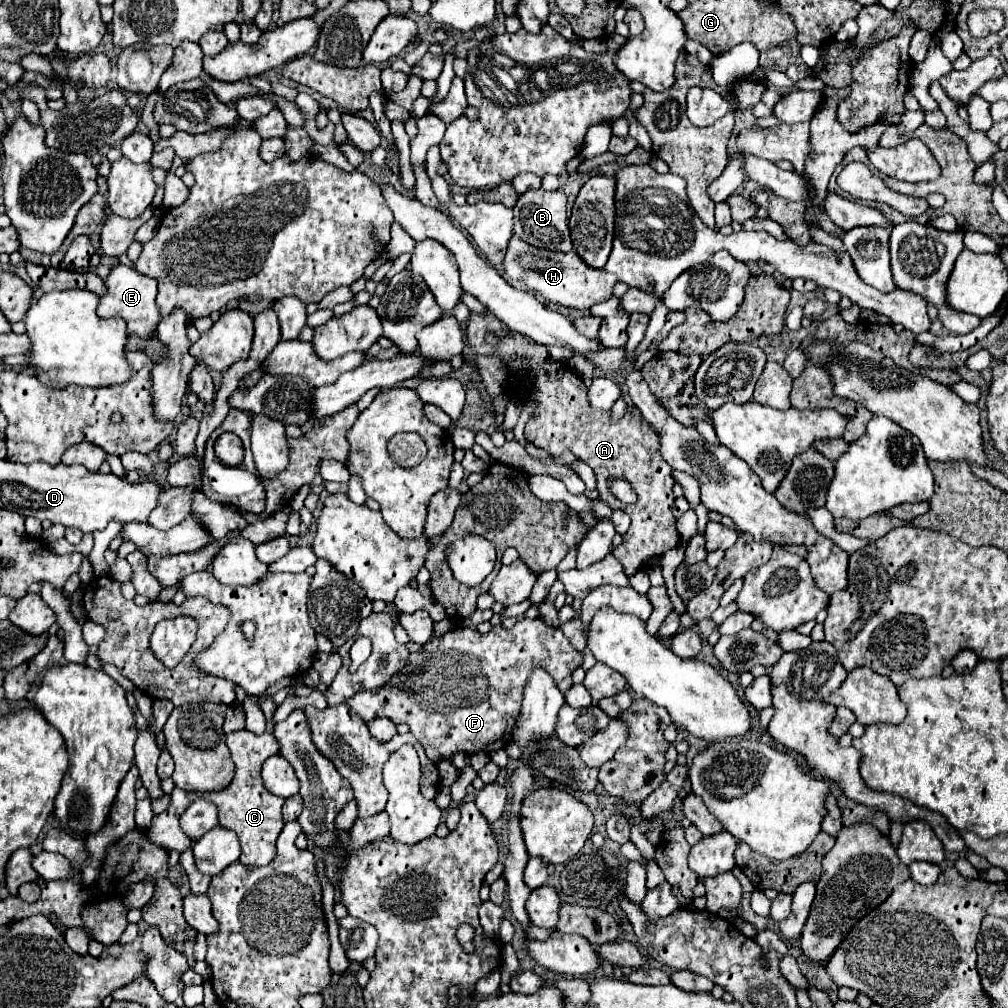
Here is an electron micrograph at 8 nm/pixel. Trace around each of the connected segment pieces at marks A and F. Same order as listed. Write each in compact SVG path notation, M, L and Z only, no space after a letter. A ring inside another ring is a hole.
M471 313L465 329L465 343L471 351L479 355L495 355L503 361L507 369L507 389L519 401L535 401L537 409L525 425L525 439L529 439L535 447L545 449L549 455L559 457L563 451L571 451L577 459L585 461L597 477L599 499L605 501L611 509L627 511L631 517L631 527L623 535L623 543L613 549L613 555L623 563L625 573L631 577L639 569L643 569L651 557L659 557L669 549L679 545L679 533L675 527L675 517L671 513L673 507L673 475L671 467L659 457L659 437L647 423L641 423L641 415L637 409L627 407L625 415L619 421L611 419L611 411L593 409L587 403L587 387L581 377L567 367L565 363L553 361L547 347L533 343L517 333L507 331L507 327L495 319L493 315ZM493 333L497 337L497 345L489 345L485 337ZM513 359L521 359L521 365L515 367ZM529 369L529 375L527 375ZM607 477L625 477L639 495L635 505L623 505L617 501L607 489Z
M523 619L511 629L493 625L485 635L471 627L457 627L411 653L405 671L393 683L385 683L381 691L361 691L345 703L363 721L387 717L395 725L407 723L421 745L437 749L447 759L457 751L489 753L509 743L523 687L535 667L543 667L555 681L561 681L581 663L583 651L577 651L561 629L553 629L541 619Z

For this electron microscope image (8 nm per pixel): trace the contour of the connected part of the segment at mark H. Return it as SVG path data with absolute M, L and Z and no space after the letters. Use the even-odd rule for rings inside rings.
M517 235L509 239L503 269L511 279L525 283L531 291L539 293L545 301L561 307L571 307L571 309L591 309L595 303L609 299L613 285L617 283L615 275L609 275L605 269L587 267L583 259L573 251L557 253L549 249L531 247L523 239L517 239Z

